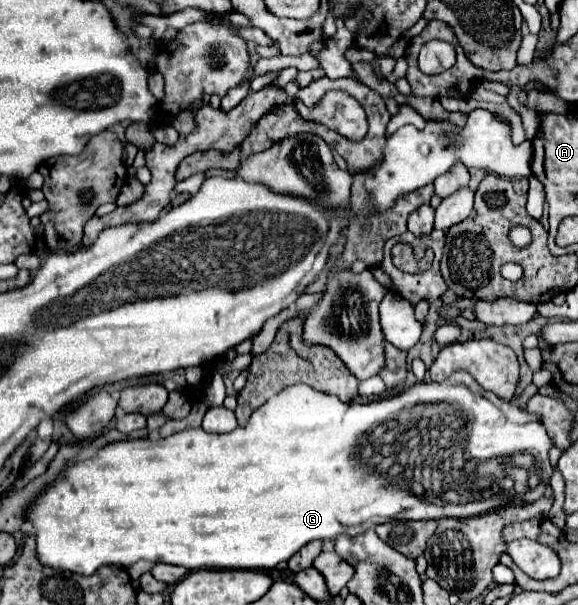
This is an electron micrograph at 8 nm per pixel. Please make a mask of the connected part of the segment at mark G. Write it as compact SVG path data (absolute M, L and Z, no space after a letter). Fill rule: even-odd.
M457 370L447 380L439 382L421 382L407 388L403 394L393 398L375 400L367 404L347 404L337 396L327 392L319 392L307 384L293 384L283 392L271 396L263 406L259 406L247 426L239 426L225 434L209 434L203 428L187 428L183 432L175 432L169 438L159 440L123 440L107 444L97 456L77 462L65 472L65 482L53 482L45 488L45 492L37 498L37 502L29 508L27 520L35 526L37 536L37 558L41 564L51 566L61 572L73 572L91 576L99 566L115 564L115 566L131 566L139 560L149 562L165 562L177 564L187 570L195 568L275 568L279 562L289 560L299 548L309 544L311 540L327 540L337 538L339 534L357 536L375 528L377 524L389 520L439 520L439 518L471 518L485 514L489 510L507 508L507 506L525 506L539 500L549 486L549 480L555 468L549 464L549 450L553 448L553 440L543 428L541 416L529 414L515 402L505 402L503 410L499 410L491 400L483 394L475 396L471 390L471 382L475 382L467 372ZM427 440L433 440L429 446ZM411 474L419 478L409 480ZM411 482L419 484L415 490Z

